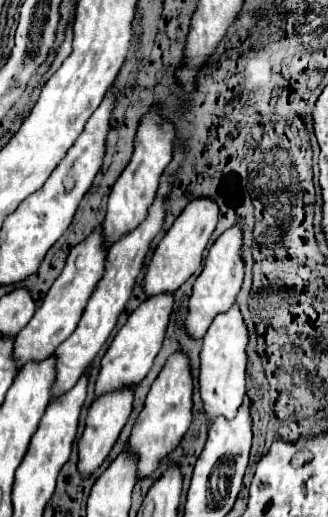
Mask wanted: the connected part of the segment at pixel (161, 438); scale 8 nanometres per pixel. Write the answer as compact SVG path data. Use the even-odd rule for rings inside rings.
M177 352L167 360L165 368L153 382L145 406L137 416L137 422L127 442L129 452L137 456L137 480L149 478L159 468L161 460L165 460L183 440L183 434L191 424L191 406L193 406L191 394L193 394L193 378L189 368L189 358L187 354Z

